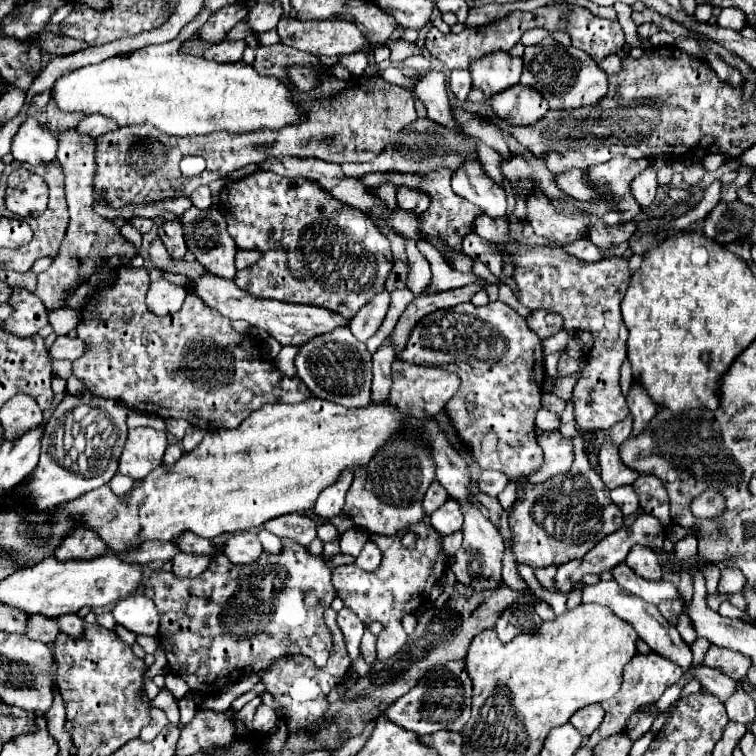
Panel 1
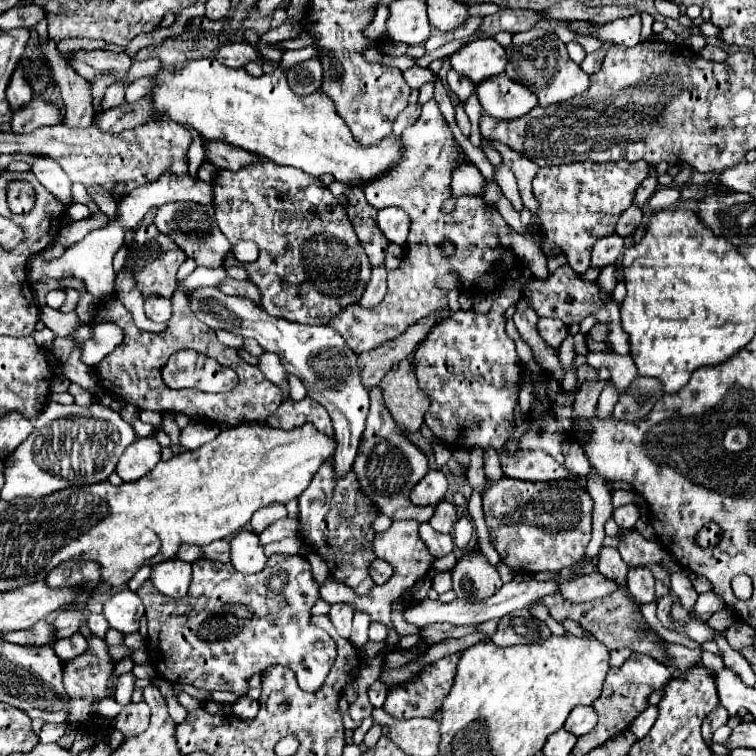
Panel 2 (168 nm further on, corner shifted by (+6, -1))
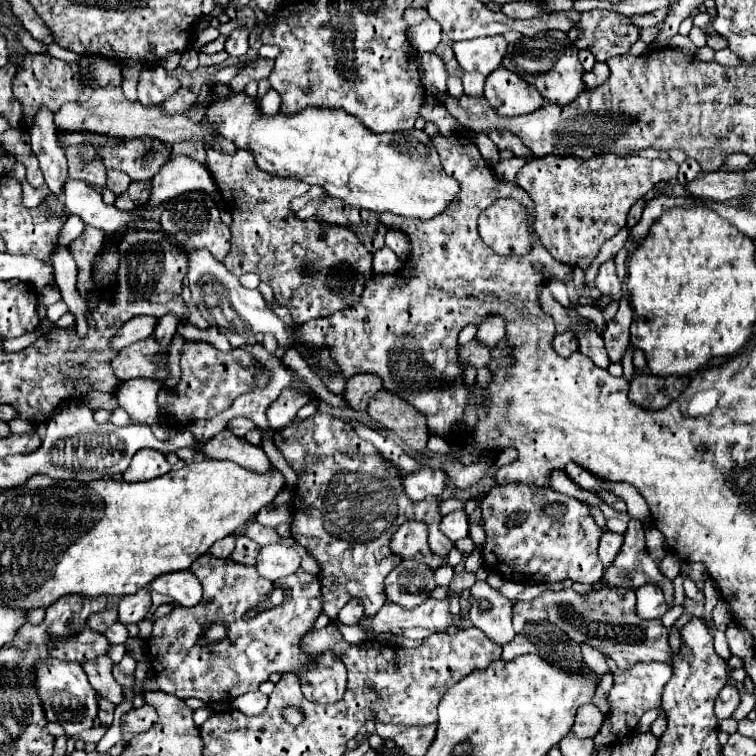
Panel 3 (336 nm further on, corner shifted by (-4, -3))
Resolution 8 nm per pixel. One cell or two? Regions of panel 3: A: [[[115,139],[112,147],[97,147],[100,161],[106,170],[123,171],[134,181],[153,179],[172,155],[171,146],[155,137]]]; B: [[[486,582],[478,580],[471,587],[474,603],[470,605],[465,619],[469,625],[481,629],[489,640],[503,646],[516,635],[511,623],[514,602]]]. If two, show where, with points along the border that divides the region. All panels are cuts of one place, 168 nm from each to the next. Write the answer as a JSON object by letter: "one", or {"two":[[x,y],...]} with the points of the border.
{"A":"one","B":"one"}

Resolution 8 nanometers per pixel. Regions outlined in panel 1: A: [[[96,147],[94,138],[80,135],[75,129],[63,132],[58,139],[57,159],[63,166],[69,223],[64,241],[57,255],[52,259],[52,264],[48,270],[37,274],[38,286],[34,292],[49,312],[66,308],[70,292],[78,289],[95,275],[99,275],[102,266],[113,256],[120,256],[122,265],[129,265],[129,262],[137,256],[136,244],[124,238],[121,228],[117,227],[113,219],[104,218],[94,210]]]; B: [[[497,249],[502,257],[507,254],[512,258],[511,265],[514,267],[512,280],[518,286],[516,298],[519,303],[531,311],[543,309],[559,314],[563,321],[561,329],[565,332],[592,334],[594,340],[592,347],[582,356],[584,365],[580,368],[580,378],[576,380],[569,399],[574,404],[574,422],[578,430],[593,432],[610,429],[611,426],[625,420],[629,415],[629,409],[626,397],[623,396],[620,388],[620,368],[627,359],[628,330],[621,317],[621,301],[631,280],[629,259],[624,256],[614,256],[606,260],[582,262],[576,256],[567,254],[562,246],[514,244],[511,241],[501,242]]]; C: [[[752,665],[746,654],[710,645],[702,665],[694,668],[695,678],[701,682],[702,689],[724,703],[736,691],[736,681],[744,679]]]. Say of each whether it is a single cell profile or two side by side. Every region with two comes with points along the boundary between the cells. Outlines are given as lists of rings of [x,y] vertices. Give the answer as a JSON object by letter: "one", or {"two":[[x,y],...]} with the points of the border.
{"A":"one","B":"one","C":{"two":[[702,665],[705,664],[720,669],[735,681]]}}

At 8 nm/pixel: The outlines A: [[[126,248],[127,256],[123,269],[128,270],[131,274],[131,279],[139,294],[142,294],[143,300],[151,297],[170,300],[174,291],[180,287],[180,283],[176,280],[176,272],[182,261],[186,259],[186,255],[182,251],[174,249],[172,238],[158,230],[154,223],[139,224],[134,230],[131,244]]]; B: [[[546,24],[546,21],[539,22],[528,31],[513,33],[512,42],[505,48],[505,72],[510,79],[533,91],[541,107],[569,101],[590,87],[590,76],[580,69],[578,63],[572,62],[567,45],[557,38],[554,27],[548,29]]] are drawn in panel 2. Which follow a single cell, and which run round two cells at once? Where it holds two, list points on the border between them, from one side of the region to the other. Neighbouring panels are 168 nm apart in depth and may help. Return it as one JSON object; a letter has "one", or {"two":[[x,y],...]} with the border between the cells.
{"A":"one","B":"one"}

